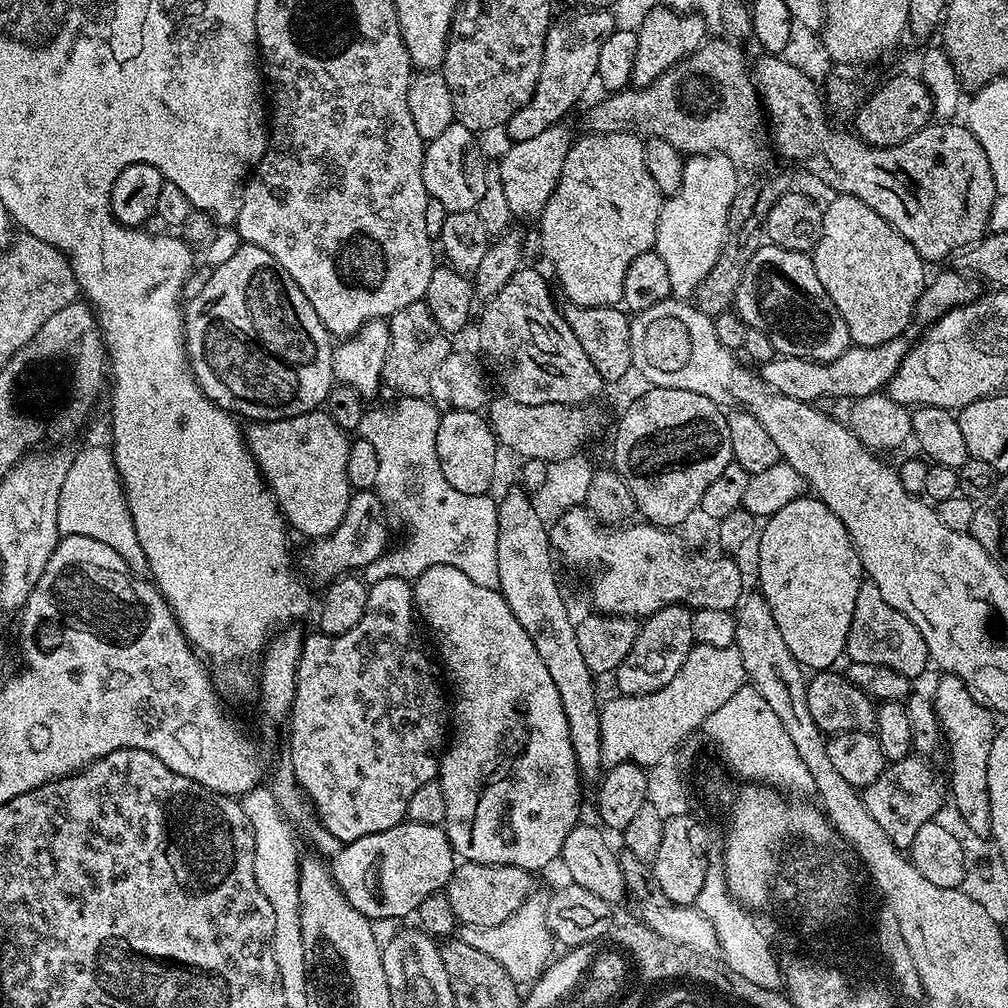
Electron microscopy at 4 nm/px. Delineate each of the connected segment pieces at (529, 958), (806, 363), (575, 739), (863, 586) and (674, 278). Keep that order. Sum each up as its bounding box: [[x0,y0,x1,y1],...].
[[462,895,554,986],[758,335,910,402],[498,486,604,781],[844,578,930,678],[654,152,738,297]]

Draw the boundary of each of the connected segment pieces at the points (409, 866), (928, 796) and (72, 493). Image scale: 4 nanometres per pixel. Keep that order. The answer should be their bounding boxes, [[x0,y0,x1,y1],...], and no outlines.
[[330,822,458,922],[862,754,946,850],[58,448,149,576]]

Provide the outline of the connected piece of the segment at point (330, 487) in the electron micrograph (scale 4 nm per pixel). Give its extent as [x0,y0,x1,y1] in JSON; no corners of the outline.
[246,410,353,538]

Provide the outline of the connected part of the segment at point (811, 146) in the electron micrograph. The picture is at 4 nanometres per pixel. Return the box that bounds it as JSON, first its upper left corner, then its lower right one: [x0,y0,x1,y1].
[750,54,998,261]

